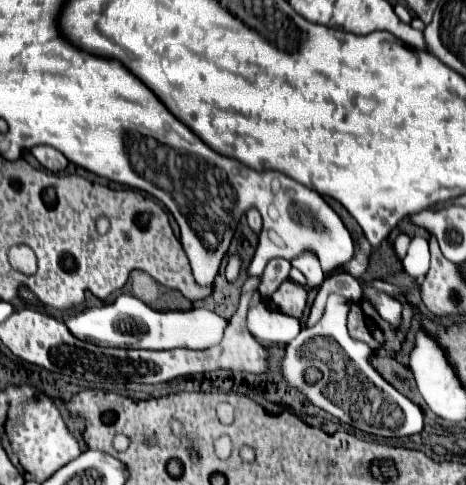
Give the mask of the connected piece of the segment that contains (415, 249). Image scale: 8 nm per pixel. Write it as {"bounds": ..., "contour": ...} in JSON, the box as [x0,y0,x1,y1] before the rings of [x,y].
{"bounds":[402,238,430,280],"contour":[[[412,238],[410,242],[410,248],[408,248],[408,254],[406,258],[402,260],[406,272],[416,278],[416,280],[422,280],[428,272],[428,266],[430,266],[430,252],[428,252],[428,240],[426,238]]]}

